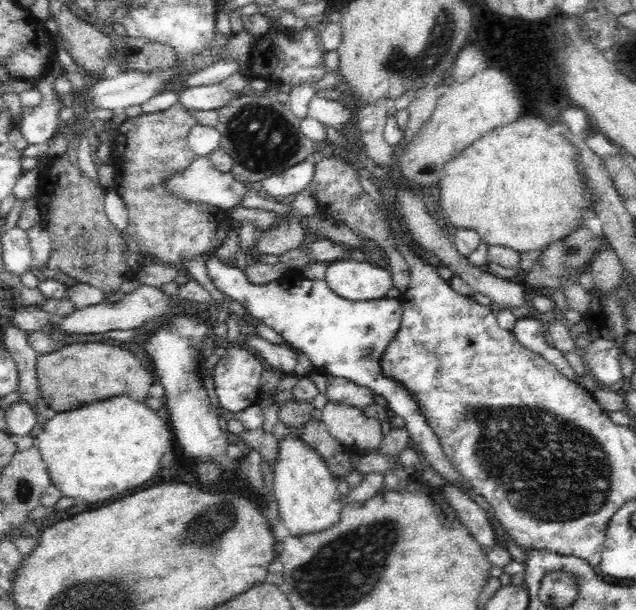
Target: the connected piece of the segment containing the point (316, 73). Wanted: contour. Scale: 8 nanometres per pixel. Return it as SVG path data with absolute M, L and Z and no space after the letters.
M278 27L268 30L253 45L249 60L249 73L252 77L263 78L271 82L287 83L291 88L301 83L315 83L323 79L330 70L323 60L323 46L319 32L306 27L296 36L293 30Z

